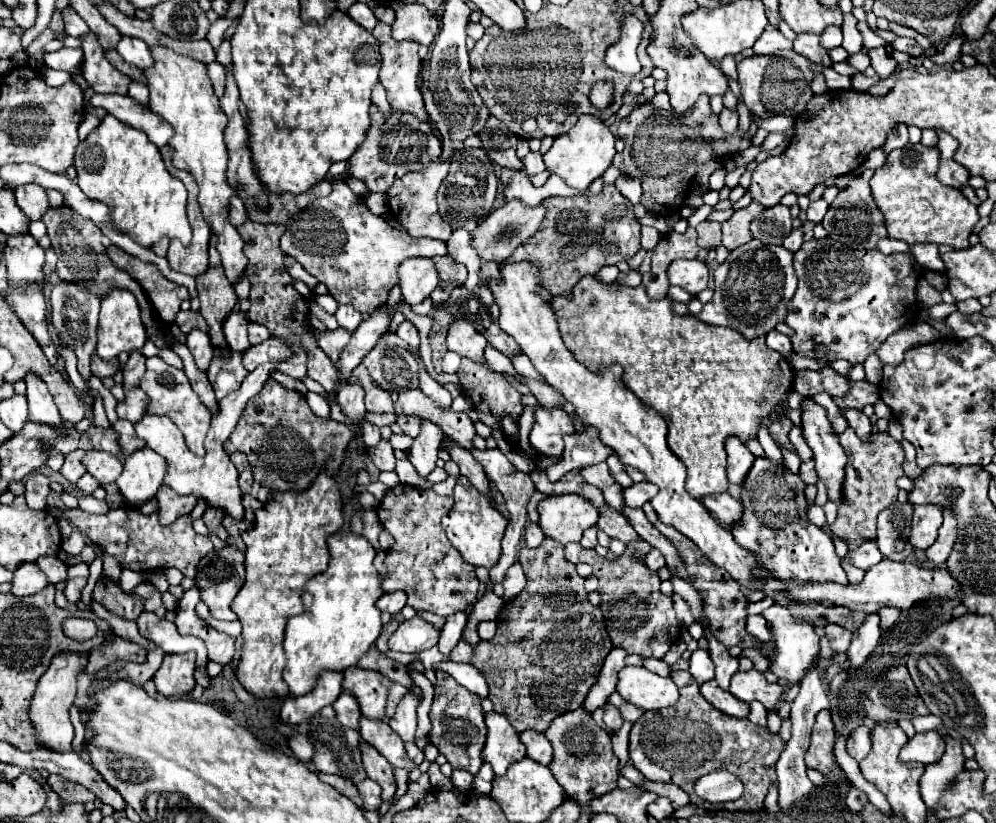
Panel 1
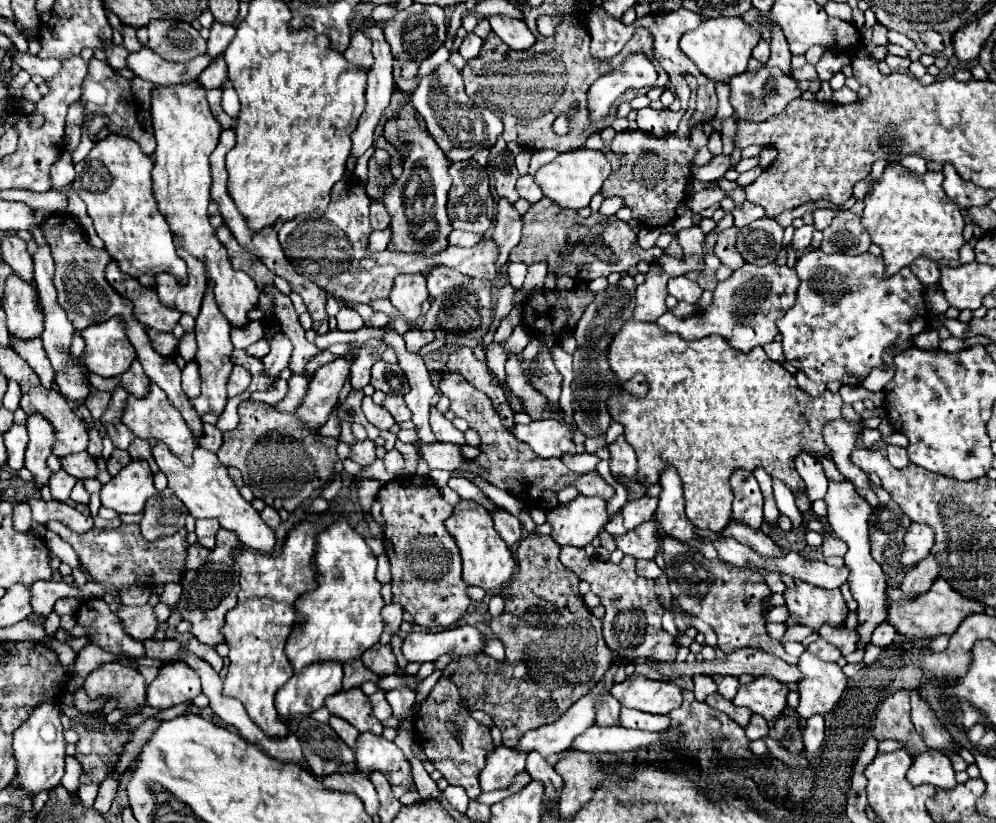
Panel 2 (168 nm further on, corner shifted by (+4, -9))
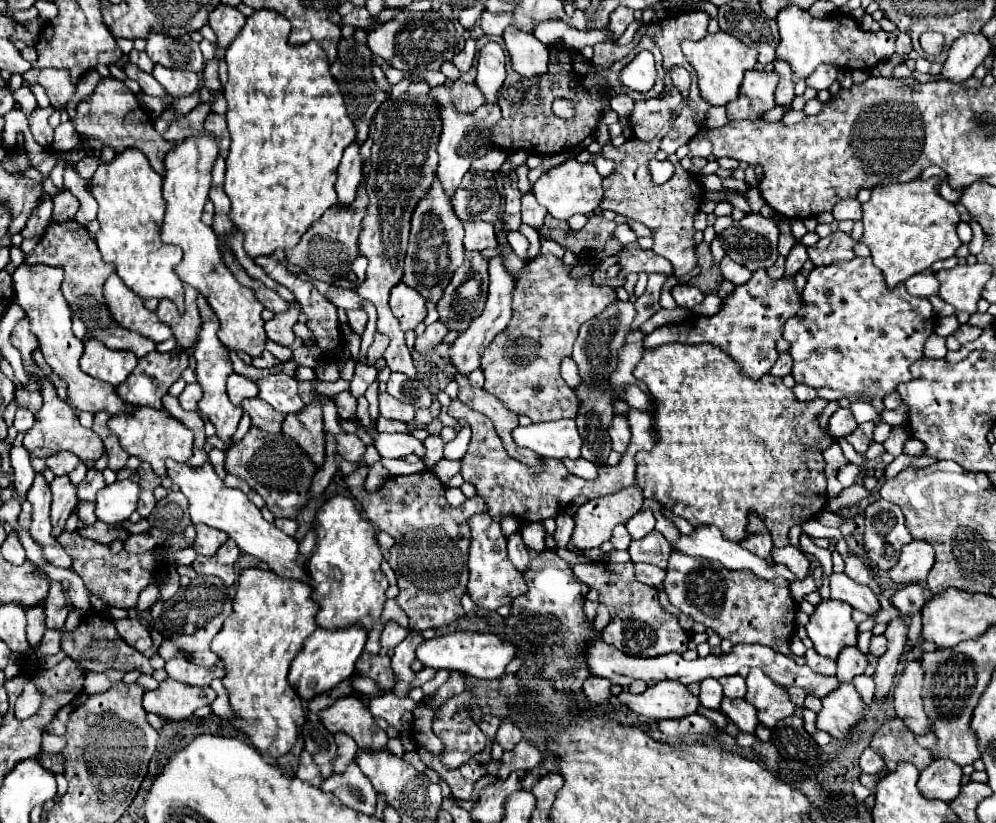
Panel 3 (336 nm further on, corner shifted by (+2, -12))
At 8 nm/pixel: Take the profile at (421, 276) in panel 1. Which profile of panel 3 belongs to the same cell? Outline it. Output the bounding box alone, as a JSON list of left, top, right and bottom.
[390,282,426,332]

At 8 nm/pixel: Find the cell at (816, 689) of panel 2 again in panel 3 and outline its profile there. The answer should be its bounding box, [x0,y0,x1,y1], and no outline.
[816,682,864,738]

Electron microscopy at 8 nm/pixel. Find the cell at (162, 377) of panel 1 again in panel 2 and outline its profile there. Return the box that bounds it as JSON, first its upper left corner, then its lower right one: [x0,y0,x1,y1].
[122,385,196,465]

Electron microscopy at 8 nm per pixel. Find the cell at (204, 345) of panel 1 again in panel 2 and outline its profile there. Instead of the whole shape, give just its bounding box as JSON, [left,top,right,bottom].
[182,361,200,399]

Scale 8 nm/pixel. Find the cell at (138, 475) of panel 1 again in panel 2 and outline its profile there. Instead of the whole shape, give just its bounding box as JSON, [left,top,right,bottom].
[100,461,158,513]

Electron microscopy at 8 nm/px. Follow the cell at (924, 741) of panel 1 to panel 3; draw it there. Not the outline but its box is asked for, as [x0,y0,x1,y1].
[918,760,962,802]

